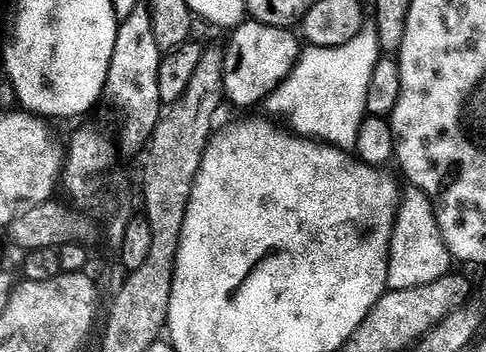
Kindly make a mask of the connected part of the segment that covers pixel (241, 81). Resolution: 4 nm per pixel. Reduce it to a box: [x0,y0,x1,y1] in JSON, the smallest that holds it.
[224,19,304,109]

